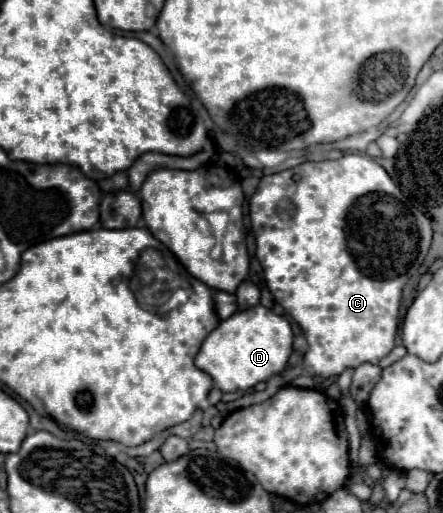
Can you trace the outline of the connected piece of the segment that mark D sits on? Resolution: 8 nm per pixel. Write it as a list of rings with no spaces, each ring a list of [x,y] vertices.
[[[254,305],[254,309],[244,309],[234,313],[234,317],[228,317],[226,321],[220,321],[220,325],[204,339],[200,353],[196,355],[196,367],[206,371],[214,383],[220,387],[222,393],[228,391],[246,391],[252,389],[256,383],[260,381],[268,381],[272,375],[278,375],[280,371],[284,371],[288,357],[292,353],[292,343],[294,343],[294,333],[292,327],[288,323],[286,317],[276,315],[272,309],[264,307],[264,305]]]

